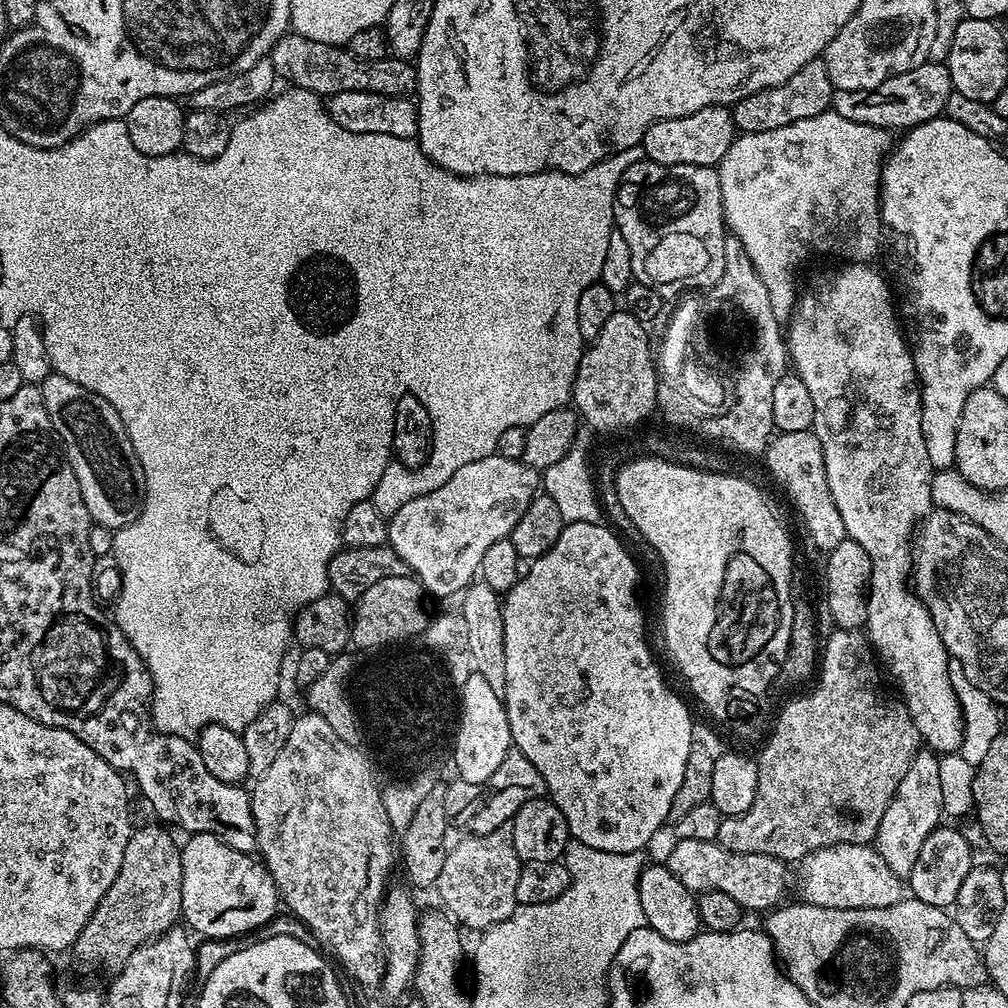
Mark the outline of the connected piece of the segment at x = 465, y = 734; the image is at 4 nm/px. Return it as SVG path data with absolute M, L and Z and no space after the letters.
M473 670L462 685L461 692L464 693L460 696L460 725L454 731L451 750L454 772L459 779L484 786L487 785L490 774L498 770L502 758L513 751L510 722L506 718L501 693L494 691L490 682L482 678L482 674Z

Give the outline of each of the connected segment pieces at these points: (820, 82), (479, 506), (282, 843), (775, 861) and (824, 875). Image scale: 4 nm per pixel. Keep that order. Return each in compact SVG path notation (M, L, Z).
M820 62L798 70L786 82L773 88L758 90L737 104L731 105L732 120L741 133L761 132L762 130L778 130L778 126L790 126L790 122L798 122L802 118L814 118L814 114L829 111L832 106L832 73Z
M499 454L466 462L462 470L454 470L450 482L442 482L438 490L422 494L402 506L387 521L387 547L392 548L408 564L409 573L419 581L425 593L452 596L463 593L477 579L486 550L500 539L511 537L518 518L541 491L542 476L523 459L511 460Z
M311 710L305 711L305 713L305 716L297 715L293 719L290 738L286 738L286 746L282 746L282 751L279 752L278 758L274 758L270 770L266 770L266 774L255 781L256 789L253 787L250 792L258 856L274 878L276 891L282 897L283 903L284 900L288 903L287 911L308 927L308 931L312 933L318 944L320 940L319 947L321 949L329 948L336 955L335 963L341 969L344 967L362 987L379 989L384 977L385 964L385 947L380 935L380 908L381 901L385 898L386 889L390 884L388 875L392 872L392 856L394 860L394 833L390 818L387 817L386 807L383 806L381 785L378 783L377 773L372 773L373 761L371 759L368 761L364 757L367 755L361 749L347 745L339 737L338 732L330 727L330 722L326 722L326 718L322 718Z
M676 840L673 845L673 848L668 852L666 866L670 870L670 874L674 874L674 878L678 878L678 882L682 882L682 886L686 886L691 892L699 894L710 890L722 890L722 894L730 894L730 898L734 898L734 902L738 902L741 909L748 910L748 908L753 908L756 912L762 911L761 913L777 907L785 899L783 896L784 891L788 888L789 868L785 861L766 854L738 854L737 852L731 852L722 847L721 844L717 844L715 840L707 840L706 842Z
M839 844L811 852L799 861L800 896L805 904L827 908L881 908L905 899L906 884L867 844Z

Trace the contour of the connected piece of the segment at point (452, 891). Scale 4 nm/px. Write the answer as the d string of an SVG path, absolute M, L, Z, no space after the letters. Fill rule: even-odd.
M511 823L490 830L490 834L465 836L465 840L448 848L446 862L442 862L442 874L438 874L434 888L440 891L443 907L457 925L483 930L514 914L517 905L514 890L518 886L522 861L514 850Z

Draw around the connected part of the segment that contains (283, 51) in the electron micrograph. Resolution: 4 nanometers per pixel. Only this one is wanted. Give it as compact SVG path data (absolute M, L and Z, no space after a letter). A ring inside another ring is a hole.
M287 32L272 47L268 57L282 80L285 79L289 85L306 89L322 98L336 93L348 93L350 90L384 94L386 97L408 96L415 91L416 67L411 61L393 56L378 60L360 60L344 51L348 50Z

